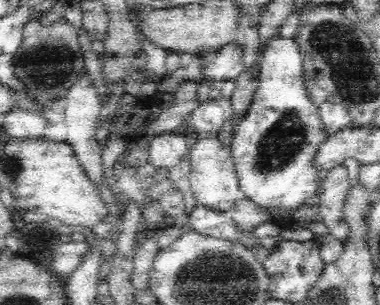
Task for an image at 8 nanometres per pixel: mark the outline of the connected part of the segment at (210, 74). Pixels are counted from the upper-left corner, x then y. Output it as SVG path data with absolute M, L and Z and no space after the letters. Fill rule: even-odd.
M236 41L227 44L213 61L205 63L199 83L211 81L216 89L221 81L233 81L243 71L243 48Z

